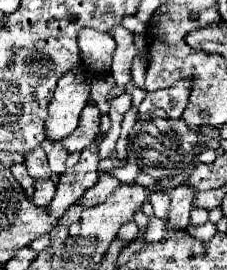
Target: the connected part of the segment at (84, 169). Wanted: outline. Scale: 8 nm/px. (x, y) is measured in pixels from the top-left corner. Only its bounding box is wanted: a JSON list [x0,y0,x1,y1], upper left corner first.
[51,136,101,218]

